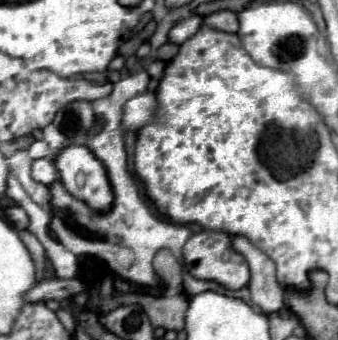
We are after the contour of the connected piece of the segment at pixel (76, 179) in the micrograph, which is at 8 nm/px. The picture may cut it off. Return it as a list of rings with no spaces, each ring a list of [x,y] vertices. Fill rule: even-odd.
[[[69,145],[65,149],[59,151],[55,165],[61,173],[61,183],[63,187],[77,199],[81,199],[83,203],[87,203],[87,207],[93,213],[105,213],[111,209],[113,205],[113,189],[107,177],[107,171],[103,167],[103,163],[93,155],[93,151],[85,145]]]

